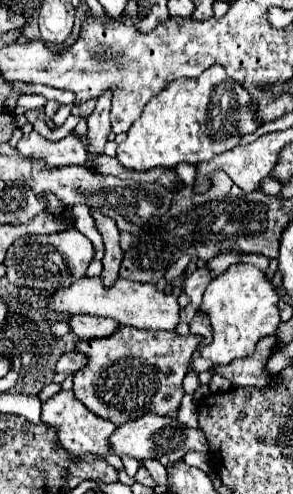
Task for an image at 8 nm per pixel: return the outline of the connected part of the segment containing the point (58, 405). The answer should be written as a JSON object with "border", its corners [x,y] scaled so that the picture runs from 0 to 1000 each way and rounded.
{"border":[[[205,791],[177,800],[164,812],[143,816],[143,852],[164,860],[184,860],[198,868],[205,901],[246,917],[246,921],[287,921],[314,917],[334,925],[382,921],[382,909],[369,909],[369,885],[389,877],[396,860],[382,852],[355,852],[348,844],[328,844],[314,832],[300,832],[273,812],[259,812],[246,791]]]}

